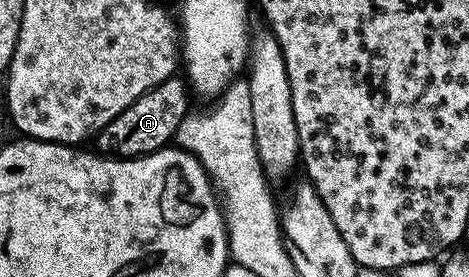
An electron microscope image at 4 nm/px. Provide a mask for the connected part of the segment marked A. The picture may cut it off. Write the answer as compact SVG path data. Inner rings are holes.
M177 75L147 90L139 99L135 99L135 103L131 103L131 107L115 115L115 119L111 119L107 127L95 134L96 152L116 158L142 157L157 149L166 148L172 142L179 123L183 123L183 119L190 112L189 97L191 98L189 87Z

